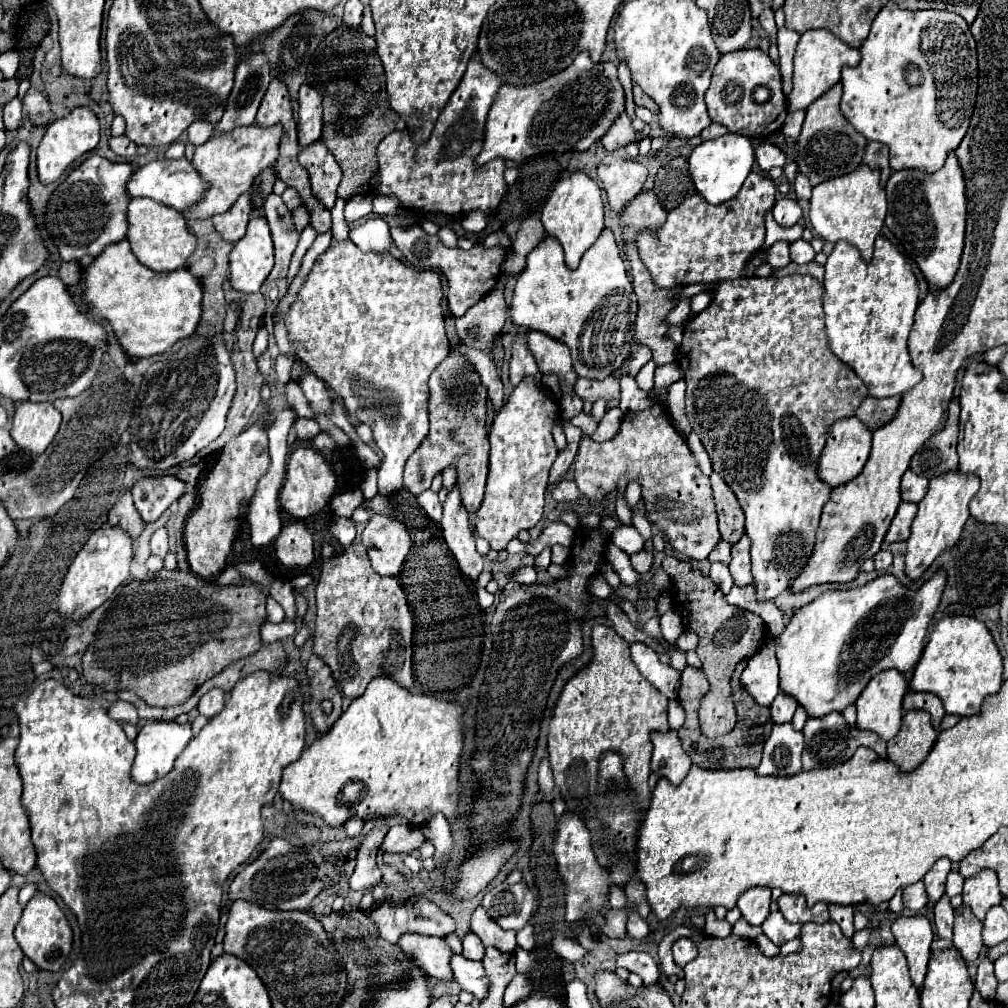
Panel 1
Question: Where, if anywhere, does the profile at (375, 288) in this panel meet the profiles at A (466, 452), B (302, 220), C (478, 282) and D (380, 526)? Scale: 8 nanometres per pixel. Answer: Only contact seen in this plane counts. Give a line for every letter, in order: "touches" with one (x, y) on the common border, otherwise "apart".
A: touches (429, 416)
B: apart
C: touches (422, 269)
D: touches (383, 514)

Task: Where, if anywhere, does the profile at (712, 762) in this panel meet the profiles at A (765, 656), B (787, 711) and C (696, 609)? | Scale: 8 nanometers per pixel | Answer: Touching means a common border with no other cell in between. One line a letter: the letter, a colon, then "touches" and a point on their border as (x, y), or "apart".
A: touches (747, 689)
B: touches (770, 715)
C: touches (734, 707)

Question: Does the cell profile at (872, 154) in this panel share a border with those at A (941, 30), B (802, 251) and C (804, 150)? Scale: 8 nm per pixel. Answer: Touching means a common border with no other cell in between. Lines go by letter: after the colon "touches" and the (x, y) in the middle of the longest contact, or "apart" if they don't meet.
A: touches (888, 151)
B: apart
C: touches (864, 151)

